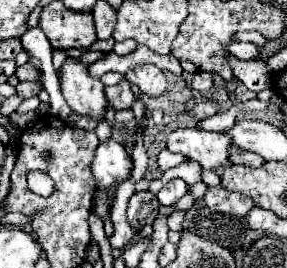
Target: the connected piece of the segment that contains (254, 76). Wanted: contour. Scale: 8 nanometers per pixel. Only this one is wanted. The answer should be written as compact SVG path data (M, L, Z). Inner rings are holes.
M230 56L230 66L234 76L252 92L260 92L268 88L268 66L262 60L238 60Z

